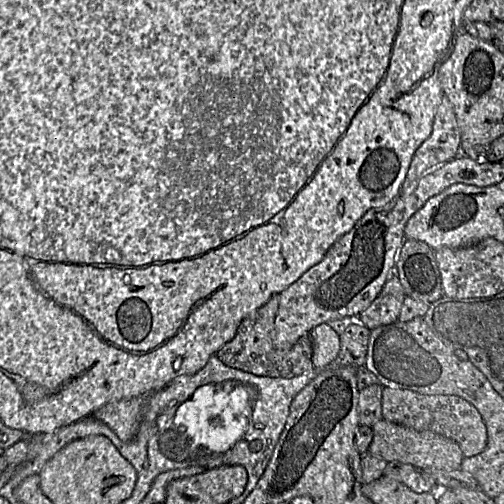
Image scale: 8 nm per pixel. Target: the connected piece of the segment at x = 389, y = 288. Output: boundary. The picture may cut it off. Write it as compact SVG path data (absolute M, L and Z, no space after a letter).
M391 275L371 305L359 314L357 321L373 330L398 320L406 296L396 275Z

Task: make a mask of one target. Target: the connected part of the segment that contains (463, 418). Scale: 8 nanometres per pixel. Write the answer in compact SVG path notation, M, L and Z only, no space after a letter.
M383 387L382 417L388 422L445 436L455 441L467 458L482 452L487 443L487 430L480 413L456 395L424 395L410 390Z

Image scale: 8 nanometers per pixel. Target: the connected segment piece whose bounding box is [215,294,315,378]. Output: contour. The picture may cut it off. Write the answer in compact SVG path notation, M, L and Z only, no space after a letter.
M276 294L240 323L233 339L217 351L216 357L228 367L272 378L292 378L315 369L312 363L312 344L309 335L301 337L287 351L274 347L274 323L278 307L279 294Z

